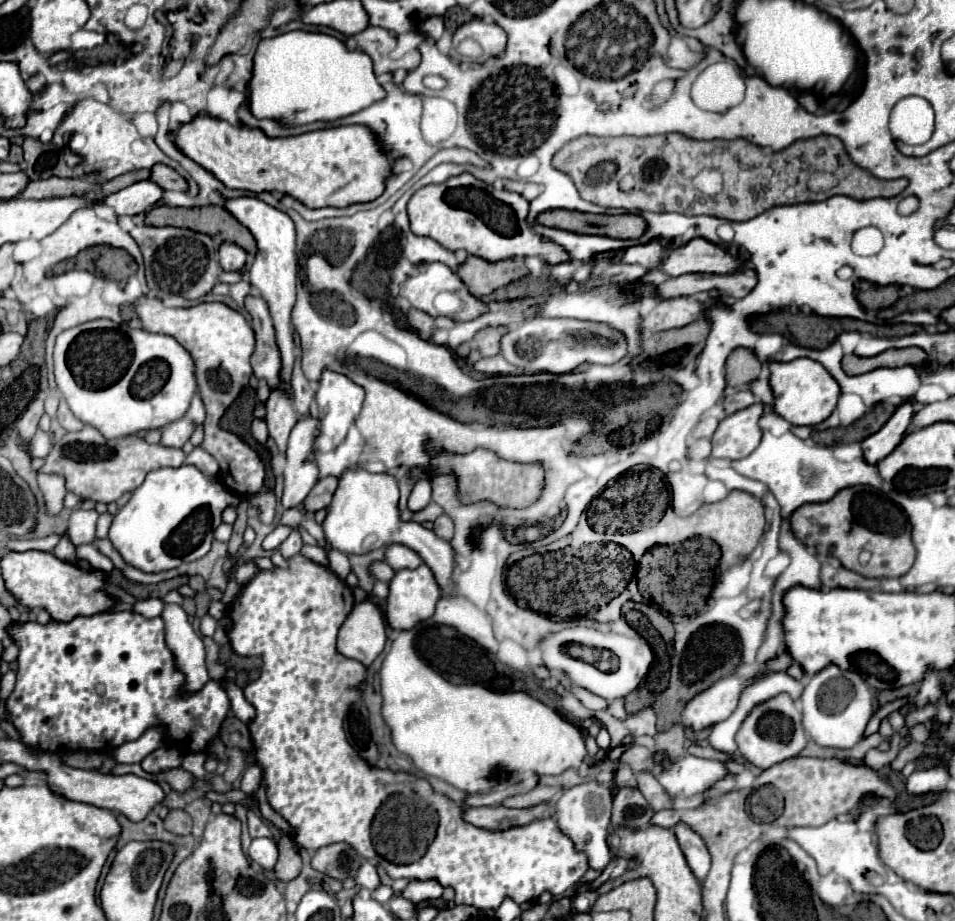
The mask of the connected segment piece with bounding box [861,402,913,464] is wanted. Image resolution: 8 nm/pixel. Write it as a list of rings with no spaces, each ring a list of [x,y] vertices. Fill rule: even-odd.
[[[909,402],[901,404],[899,410],[885,422],[885,426],[879,432],[867,436],[861,442],[863,460],[867,460],[867,464],[877,464],[887,454],[891,454],[895,446],[901,442],[903,432],[909,428],[911,418],[913,418],[913,406]]]

